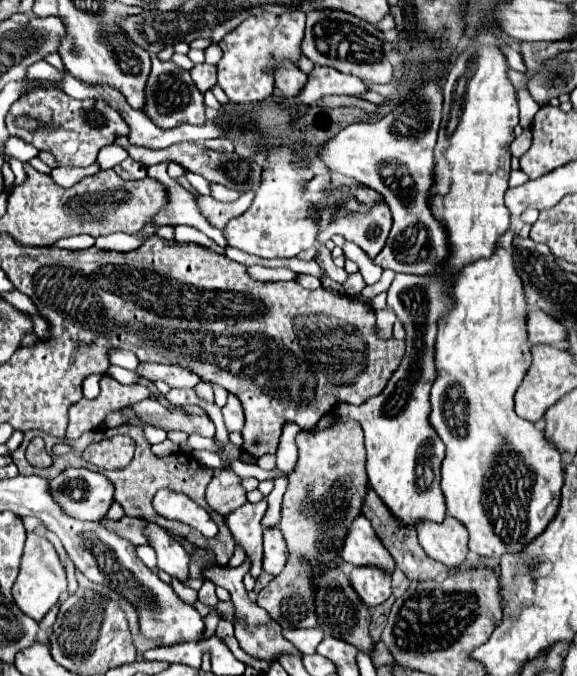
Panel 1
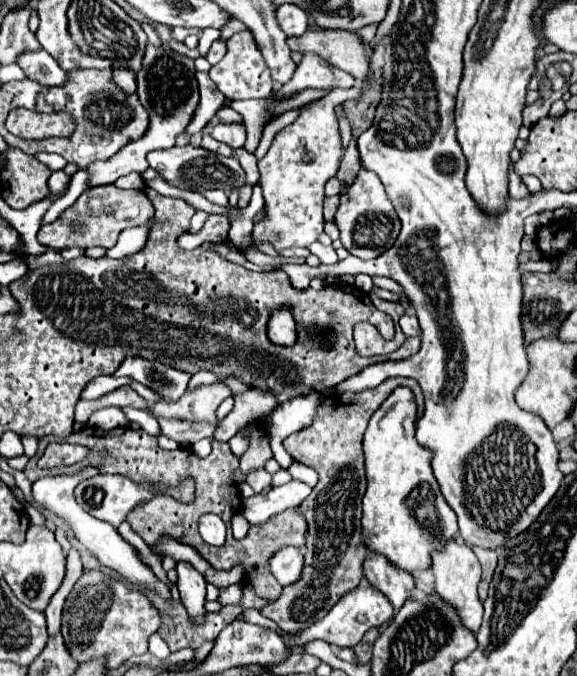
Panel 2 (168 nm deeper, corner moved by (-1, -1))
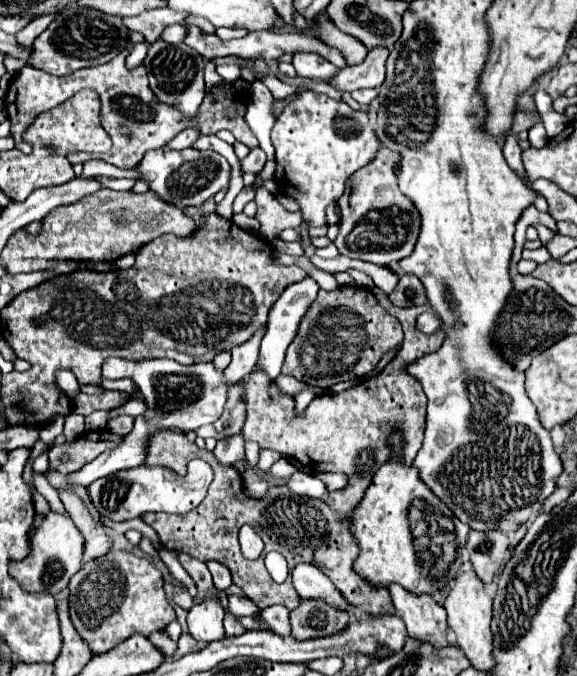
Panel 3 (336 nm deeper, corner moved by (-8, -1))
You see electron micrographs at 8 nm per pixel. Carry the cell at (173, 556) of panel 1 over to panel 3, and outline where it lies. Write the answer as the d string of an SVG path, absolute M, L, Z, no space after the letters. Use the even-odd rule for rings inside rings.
M203 599L201 603L195 603L187 613L187 625L193 639L211 643L225 637L223 631L223 617L225 609L219 603L219 599Z

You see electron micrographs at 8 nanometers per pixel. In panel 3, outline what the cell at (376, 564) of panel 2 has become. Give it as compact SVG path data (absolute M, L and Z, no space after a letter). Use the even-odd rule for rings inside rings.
M391 583L387 589L391 593L397 615L407 625L409 635L421 641L429 641L435 647L449 643L445 609L429 593L415 595L397 583Z

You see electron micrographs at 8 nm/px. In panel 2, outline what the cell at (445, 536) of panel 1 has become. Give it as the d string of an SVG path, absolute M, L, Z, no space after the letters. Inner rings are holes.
M448 541L444 545L442 551L434 551L432 553L432 573L436 577L434 583L434 591L442 597L444 603L450 603L450 607L454 607L458 611L458 617L462 619L462 625L468 627L470 631L478 633L478 627L482 623L482 601L476 593L478 581L480 581L480 565L476 555L470 551L470 547L460 545L458 541Z

